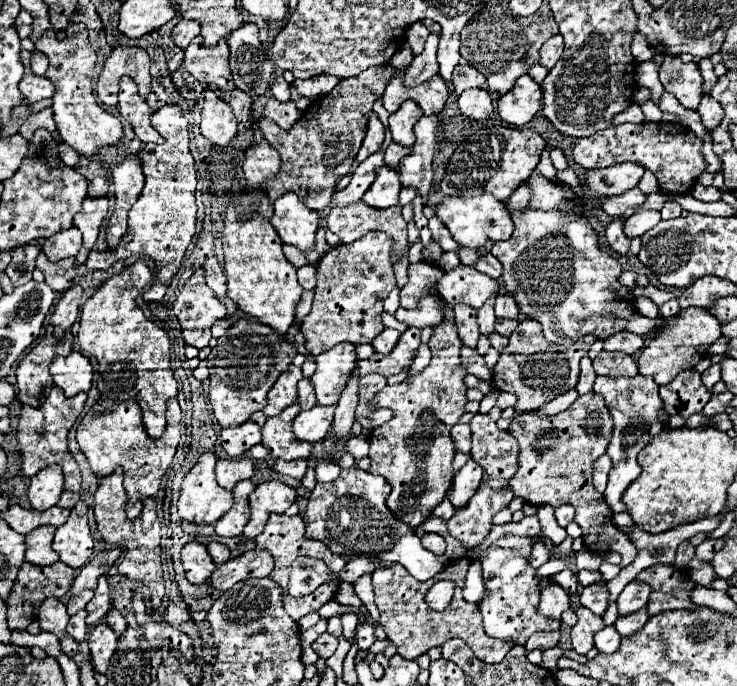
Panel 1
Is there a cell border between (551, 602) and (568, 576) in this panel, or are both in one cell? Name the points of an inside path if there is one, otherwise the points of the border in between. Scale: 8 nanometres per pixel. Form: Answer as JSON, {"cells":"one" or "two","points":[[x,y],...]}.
{"cells":"two","points":[[551,579],[558,583],[560,587],[563,587],[571,596]]}

